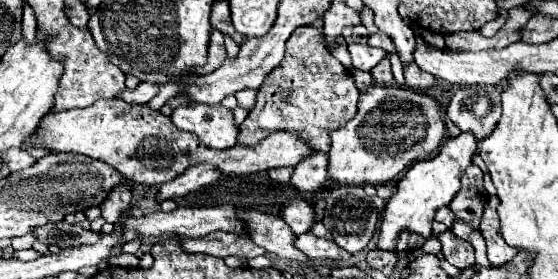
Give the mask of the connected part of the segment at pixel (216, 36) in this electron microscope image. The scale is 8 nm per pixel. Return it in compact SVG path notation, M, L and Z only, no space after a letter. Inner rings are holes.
M212 29L212 35L210 35L210 47L208 47L208 63L203 67L192 69L192 73L198 75L206 75L216 70L216 67L220 67L224 63L224 57L226 57L226 49L224 49L224 35L222 33L216 33L216 29Z

